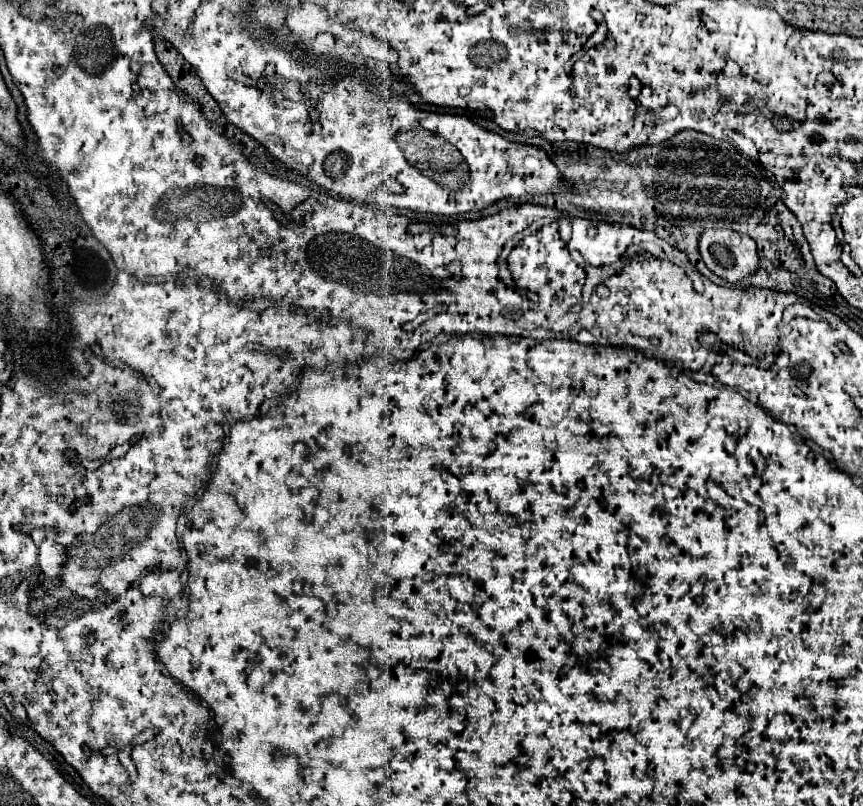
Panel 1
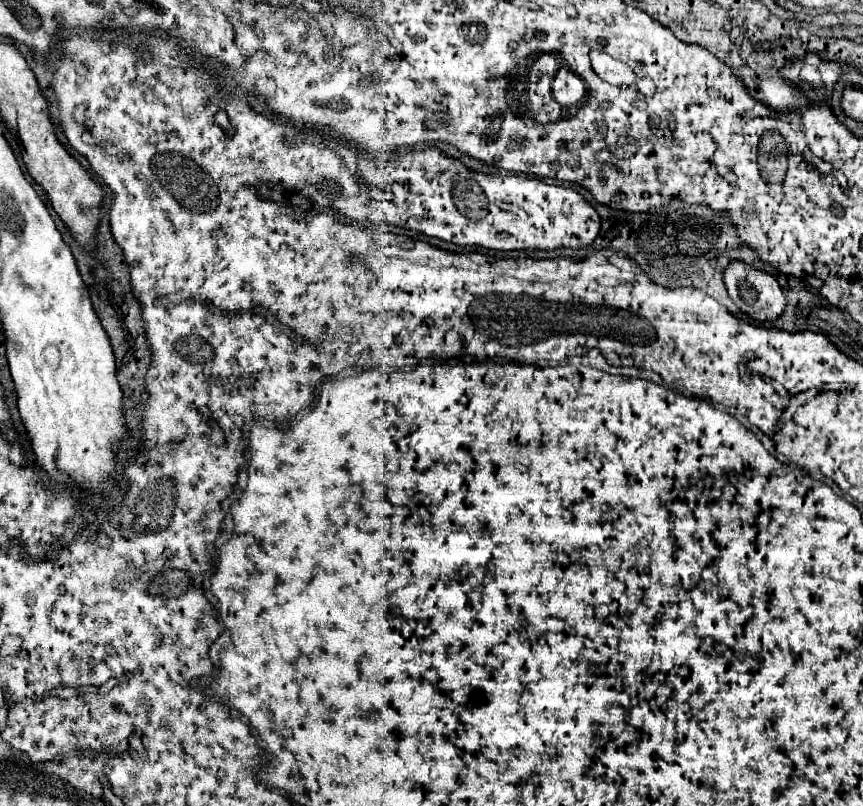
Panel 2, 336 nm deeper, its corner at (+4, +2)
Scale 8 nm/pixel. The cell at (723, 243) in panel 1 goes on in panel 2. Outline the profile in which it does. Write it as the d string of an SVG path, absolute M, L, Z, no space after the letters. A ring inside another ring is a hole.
M732 262L724 270L724 284L740 312L756 322L774 322L784 314L786 298L778 280L748 264Z

